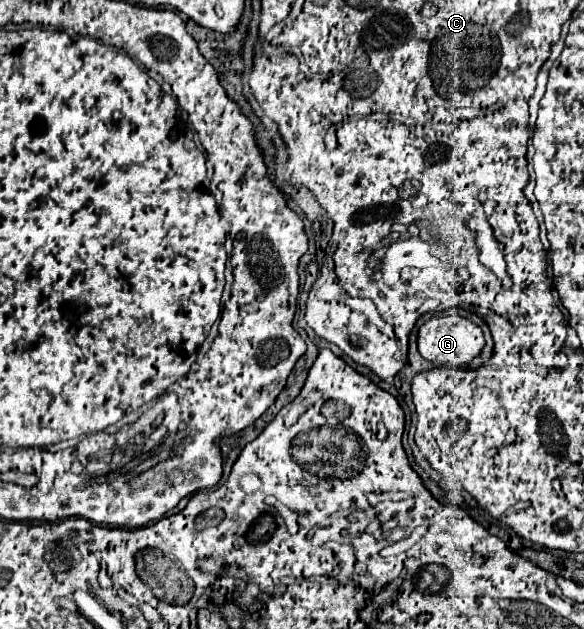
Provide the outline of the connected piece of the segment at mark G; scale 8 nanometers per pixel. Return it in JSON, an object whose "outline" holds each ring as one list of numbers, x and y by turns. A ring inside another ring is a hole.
{"outline":[[458,312,434,316,428,322,424,322,418,330,418,350,434,366,466,366,482,354,482,348,482,330,468,318,462,318]]}

